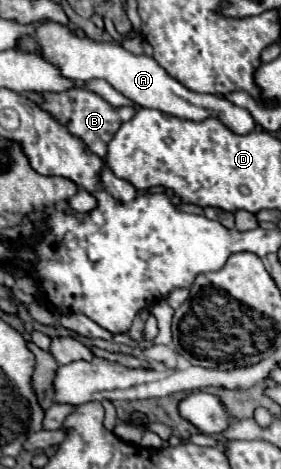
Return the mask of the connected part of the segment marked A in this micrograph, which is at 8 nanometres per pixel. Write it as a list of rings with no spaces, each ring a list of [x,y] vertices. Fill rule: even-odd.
[[[42,23],[36,27],[34,35],[26,35],[26,37],[18,39],[16,49],[24,51],[24,53],[40,55],[44,61],[58,67],[62,77],[72,79],[76,83],[86,83],[90,79],[104,79],[116,91],[120,91],[122,95],[126,95],[140,107],[158,109],[162,113],[174,115],[178,119],[188,119],[188,121],[204,121],[208,117],[216,117],[236,135],[248,135],[256,129],[256,123],[246,109],[236,107],[226,97],[202,95],[202,93],[190,91],[180,81],[172,79],[154,61],[154,57],[132,55],[130,51],[126,51],[122,45],[116,45],[116,43],[104,43],[104,41],[94,41],[90,37],[78,37],[68,25]]]

